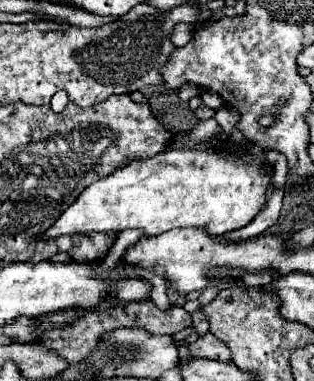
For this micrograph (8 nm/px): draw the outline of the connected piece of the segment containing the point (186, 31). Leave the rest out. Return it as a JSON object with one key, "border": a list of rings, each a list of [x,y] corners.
{"border":[[[180,23],[179,28],[174,28],[171,36],[171,42],[176,47],[181,47],[187,44],[193,35],[194,24]]]}

